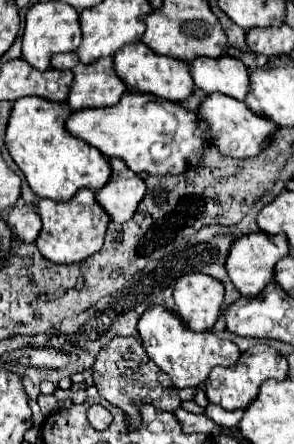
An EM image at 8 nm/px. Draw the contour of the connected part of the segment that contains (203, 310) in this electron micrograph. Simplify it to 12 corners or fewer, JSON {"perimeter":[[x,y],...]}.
{"perimeter":[[183,274],[175,312],[195,332],[219,318],[223,284]]}

